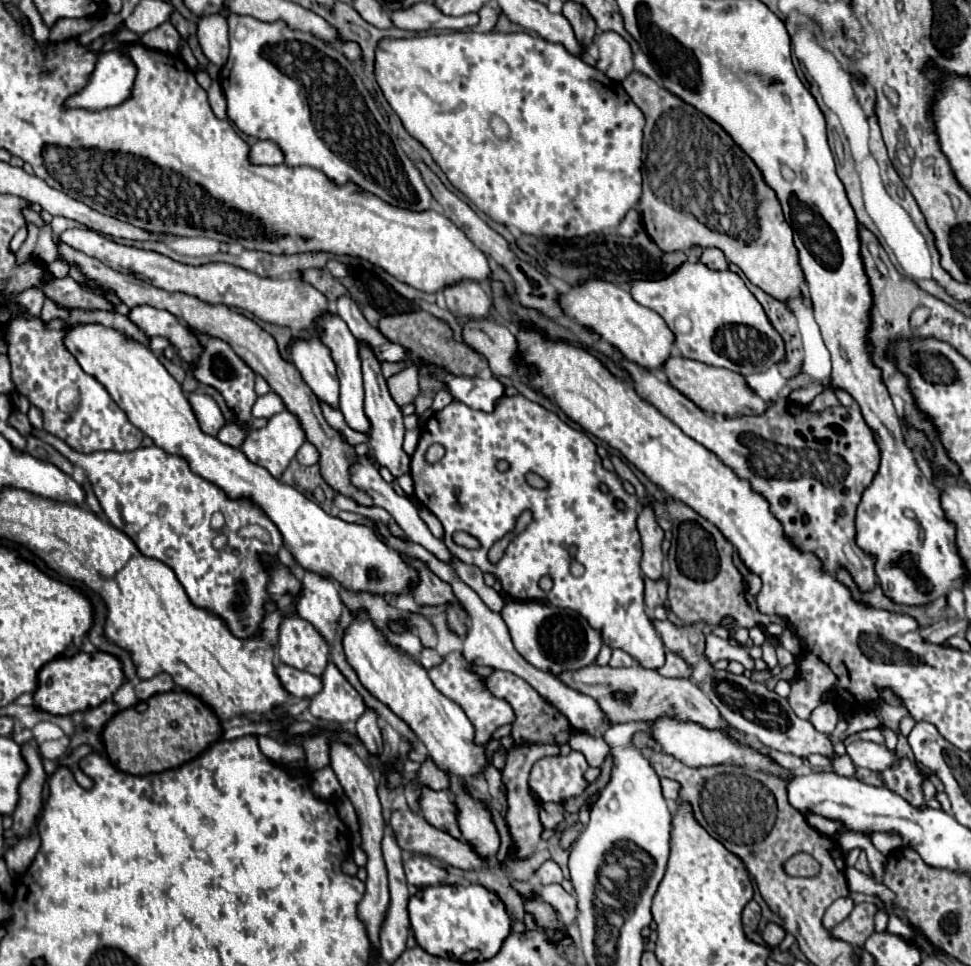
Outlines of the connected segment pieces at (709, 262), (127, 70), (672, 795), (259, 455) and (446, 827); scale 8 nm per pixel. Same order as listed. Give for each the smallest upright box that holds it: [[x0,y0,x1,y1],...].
[[701,249,729,271],[63,43,137,111],[661,779,681,803],[241,411,305,479],[419,787,461,839]]

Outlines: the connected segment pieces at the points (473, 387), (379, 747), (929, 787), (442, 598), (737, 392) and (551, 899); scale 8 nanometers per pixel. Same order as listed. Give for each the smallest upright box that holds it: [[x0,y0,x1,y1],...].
[[441,375,505,413],[355,709,383,753],[922,780,941,807],[407,559,455,605],[665,357,771,417],[539,883,577,927]]

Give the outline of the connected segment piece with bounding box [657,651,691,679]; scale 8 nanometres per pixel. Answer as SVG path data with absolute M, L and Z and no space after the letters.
M667 651L667 661L661 669L657 669L661 675L667 677L679 677L679 675L687 675L687 679L691 679L691 671L687 671L687 663L683 663L683 659L679 659L679 655L671 655L671 651Z

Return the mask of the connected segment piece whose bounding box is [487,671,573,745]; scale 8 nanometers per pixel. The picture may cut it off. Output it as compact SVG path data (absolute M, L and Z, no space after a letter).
M495 671L491 677L487 677L489 689L493 695L507 699L517 715L515 723L513 723L513 739L515 743L543 743L543 739L555 739L555 743L563 743L569 741L569 731L573 731L567 723L567 719L563 719L563 715L559 711L555 711L555 707L551 707L527 681L519 679L517 675L511 675L509 671Z

